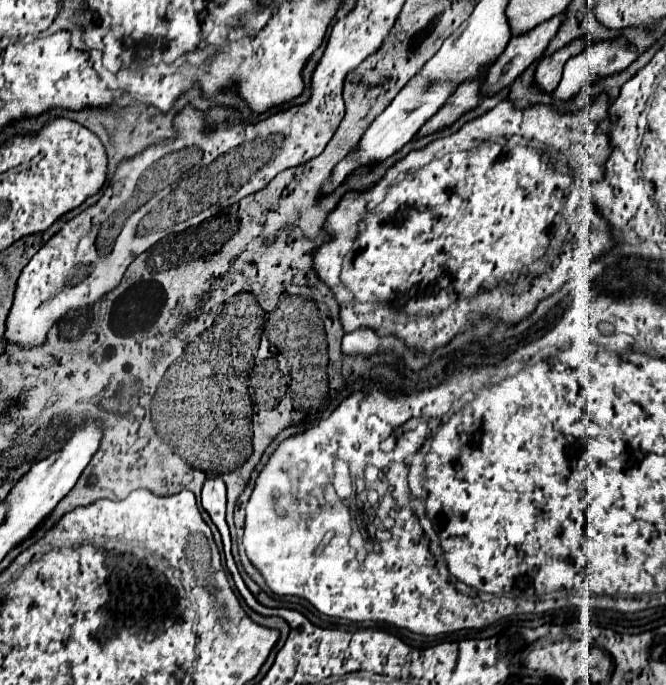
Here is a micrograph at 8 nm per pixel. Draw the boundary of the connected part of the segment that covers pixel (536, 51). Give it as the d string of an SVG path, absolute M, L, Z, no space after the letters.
M559 13L559 17L543 21L543 25L537 25L535 29L531 29L531 33L521 33L519 37L513 37L501 57L489 67L483 91L487 95L495 95L499 89L507 87L517 75L521 75L533 61L537 61L545 53L547 45L557 35L563 21L565 13Z

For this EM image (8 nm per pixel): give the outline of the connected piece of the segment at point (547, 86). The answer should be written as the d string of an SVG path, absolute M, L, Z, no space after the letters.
M569 45L555 51L549 57L543 57L537 65L537 77L535 77L537 85L543 87L545 91L553 91L561 81L563 65L567 63L567 57L569 57Z

